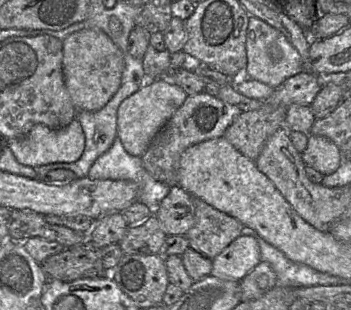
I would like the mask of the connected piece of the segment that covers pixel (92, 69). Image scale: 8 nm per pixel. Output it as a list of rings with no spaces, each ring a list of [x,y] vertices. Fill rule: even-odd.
[[[80,30],[63,41],[64,83],[77,110],[102,109],[119,90],[124,67],[123,52],[102,30]]]

